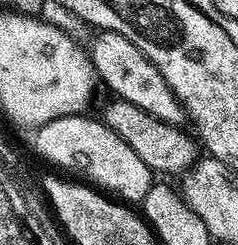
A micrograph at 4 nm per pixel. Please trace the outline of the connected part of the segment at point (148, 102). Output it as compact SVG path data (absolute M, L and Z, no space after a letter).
M99 30L96 35L91 42L89 57L98 81L102 85L104 82L112 90L110 93L114 97L123 98L129 104L137 104L137 108L145 108L145 112L149 112L149 116L157 116L157 120L182 127L183 120L185 122L183 105L171 91L169 84L165 84L165 76L161 76L159 69L145 56L145 52L141 52L141 48L133 44L133 40L125 40L125 36L112 30Z

